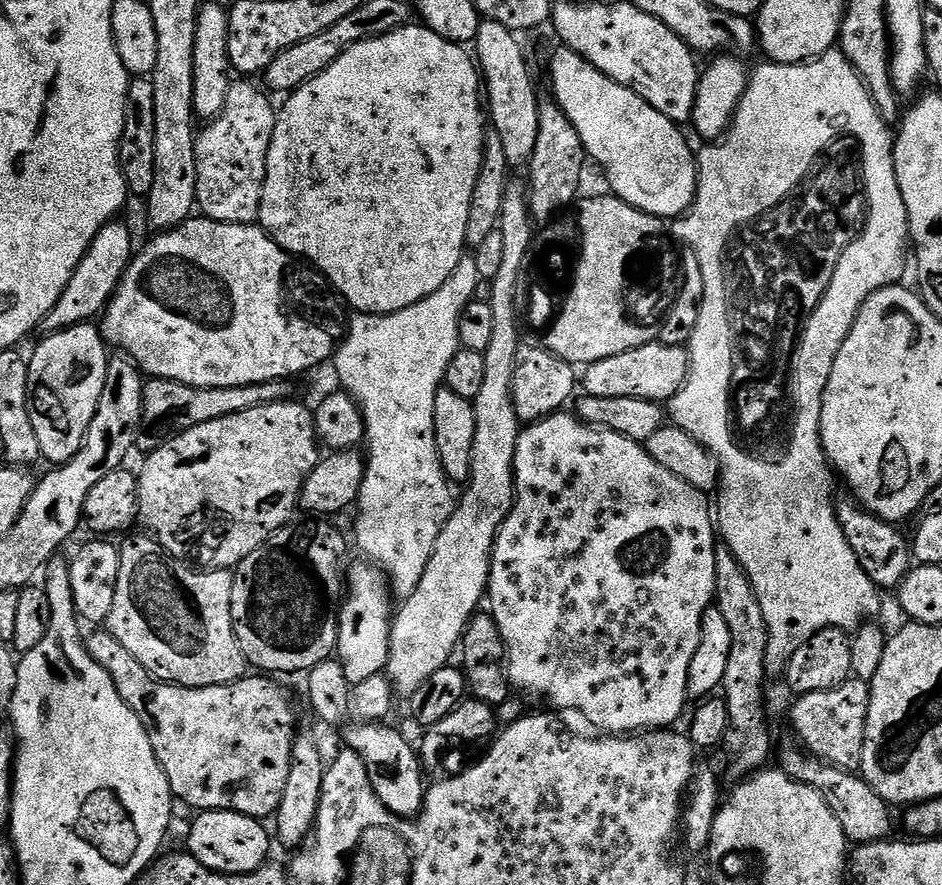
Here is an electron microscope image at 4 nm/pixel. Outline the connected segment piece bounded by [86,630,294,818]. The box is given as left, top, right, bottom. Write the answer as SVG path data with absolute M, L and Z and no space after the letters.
M96 630L93 632L96 633L94 633L92 637L89 635L86 640L88 653L94 658L94 662L98 662L98 666L102 666L106 670L106 674L110 674L110 678L114 682L118 694L126 702L126 706L130 706L130 710L134 710L134 714L138 714L142 726L148 732L150 746L154 746L154 754L158 758L158 762L162 766L162 770L170 782L173 797L180 799L181 796L190 807L196 808L195 810L237 812L238 814L246 814L247 816L255 816L257 818L265 818L264 816L271 817L280 809L282 794L286 790L286 778L290 778L292 741L294 739L292 724L288 721L288 696L282 689L275 688L275 686L268 681L271 679L265 678L260 674L248 674L245 675L244 679L236 680L232 684L206 686L205 688L181 688L178 684L157 682L153 677L149 676L145 668L134 659L130 654L130 650L126 650L126 646L122 646L122 642L118 642L118 638L114 638L107 630Z

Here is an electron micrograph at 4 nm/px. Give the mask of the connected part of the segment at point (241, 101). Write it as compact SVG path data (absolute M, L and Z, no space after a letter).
M240 78L240 81L229 83L224 109L219 116L207 126L199 129L196 138L196 165L198 182L196 183L196 202L207 219L226 222L227 224L256 224L260 219L262 186L266 178L266 158L270 142L274 138L274 126L278 115L277 105L268 101L269 93L263 87L255 88L251 79Z

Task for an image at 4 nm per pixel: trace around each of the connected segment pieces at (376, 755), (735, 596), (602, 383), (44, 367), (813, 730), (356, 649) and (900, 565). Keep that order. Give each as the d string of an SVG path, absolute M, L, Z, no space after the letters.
M356 722L348 732L347 747L356 752L366 766L366 774L370 778L370 786L374 794L378 794L378 802L386 806L396 816L415 818L419 816L424 805L425 769L417 749L402 738L395 727L384 728L380 722Z
M726 546L716 550L716 594L714 607L722 612L730 628L729 658L722 685L722 698L728 711L728 733L723 747L732 751L732 772L744 778L763 769L769 762L768 720L764 717L764 676L766 677L766 646L768 631L766 618L762 618L762 606L752 589L744 568Z
M659 342L638 346L637 349L585 367L582 372L582 392L594 398L642 398L667 402L679 394L688 379L688 362L687 347L666 346Z
M92 322L64 328L61 332L45 335L43 339L28 360L28 409L30 422L34 422L34 434L38 434L41 457L45 461L48 459L49 465L59 466L67 464L74 454L78 454L86 438L86 430L90 430L94 410L98 410L98 398L102 398L102 390L106 386L110 352L101 329Z
M849 678L837 688L796 696L793 701L792 728L796 731L795 739L812 755L835 768L859 769L866 738L866 718L870 710L869 681Z
M371 562L356 564L346 572L346 595L338 608L335 655L340 661L349 685L355 686L371 676L381 675L388 663L392 633L394 597L387 576Z
M847 499L836 504L836 515L840 517L840 525L846 534L846 542L850 542L850 550L854 550L854 558L858 558L862 570L870 574L877 588L899 589L900 583L904 581L904 575L914 564L909 537L904 537L897 525L890 524L887 520L880 520L871 512L865 512L855 499Z

